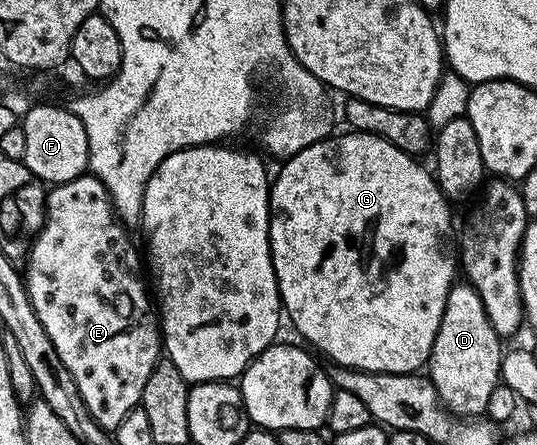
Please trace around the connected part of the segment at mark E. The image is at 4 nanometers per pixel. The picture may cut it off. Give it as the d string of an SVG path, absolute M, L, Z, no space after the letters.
M83 173L72 181L51 186L46 196L46 220L42 230L29 245L28 258L25 260L25 263L27 262L26 271L24 269L26 293L31 301L32 309L35 310L36 317L40 319L40 324L44 325L44 330L52 339L56 352L71 373L72 380L75 381L80 391L80 397L83 398L88 413L105 429L118 427L120 421L124 421L124 417L128 417L130 410L141 404L144 385L148 385L148 377L152 377L154 368L158 366L160 356L164 351L159 312L152 302L151 292L150 295L146 292L146 283L142 280L141 273L138 272L138 251L134 248L129 233L121 225L123 226L115 212L114 204L110 202L110 194L106 192L106 187L94 175Z

